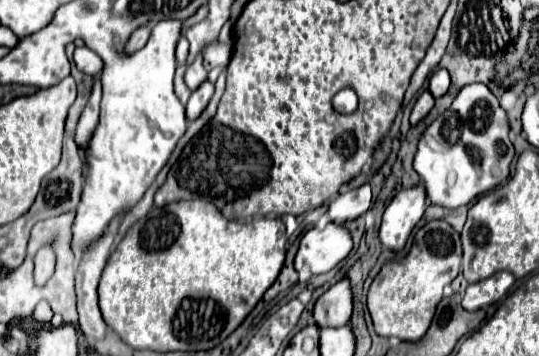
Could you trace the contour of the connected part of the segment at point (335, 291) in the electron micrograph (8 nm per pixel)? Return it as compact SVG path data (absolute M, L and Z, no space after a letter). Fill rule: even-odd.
M341 279L317 299L313 307L313 323L319 325L319 329L343 327L351 317L351 309L353 309L351 301L353 297L351 297L349 281Z

